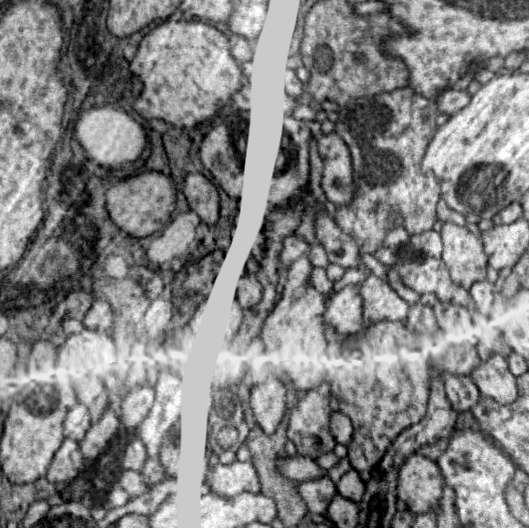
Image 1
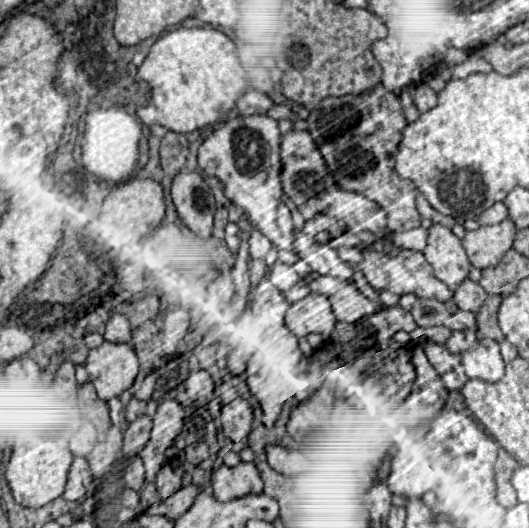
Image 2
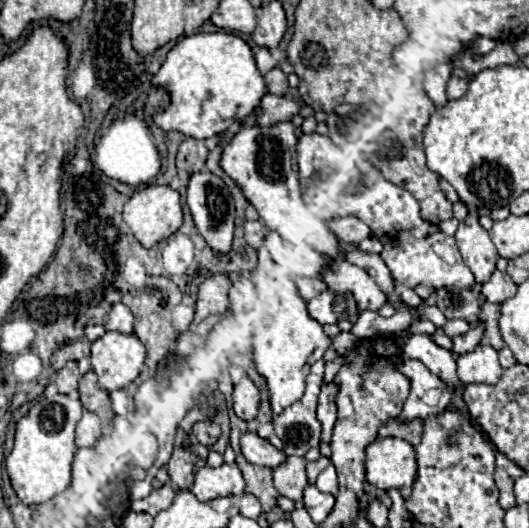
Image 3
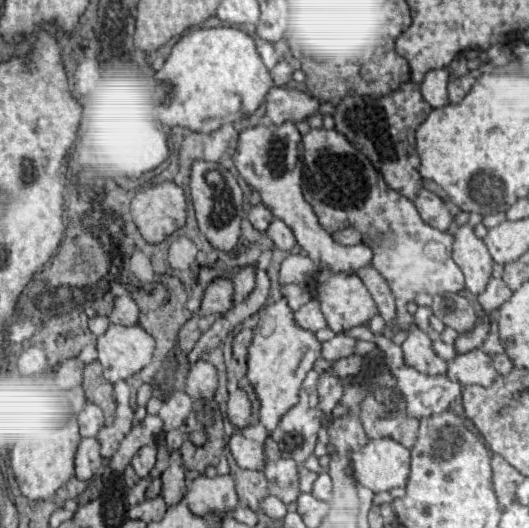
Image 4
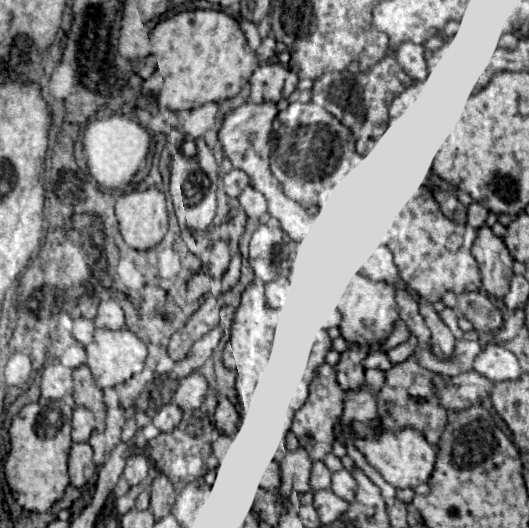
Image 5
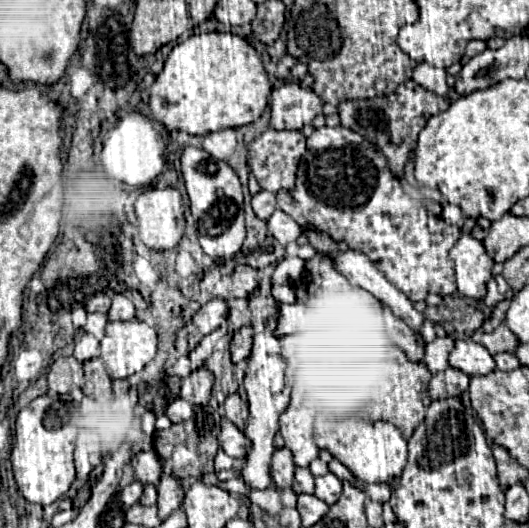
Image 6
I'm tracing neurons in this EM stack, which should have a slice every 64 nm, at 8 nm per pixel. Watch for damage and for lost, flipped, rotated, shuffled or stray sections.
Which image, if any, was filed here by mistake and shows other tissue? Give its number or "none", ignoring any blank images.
none

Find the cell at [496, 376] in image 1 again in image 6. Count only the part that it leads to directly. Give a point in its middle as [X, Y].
[469, 358]

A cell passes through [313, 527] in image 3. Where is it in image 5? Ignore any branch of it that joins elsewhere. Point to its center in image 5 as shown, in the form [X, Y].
[308, 518]

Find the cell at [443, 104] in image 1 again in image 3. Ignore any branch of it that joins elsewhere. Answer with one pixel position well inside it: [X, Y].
[457, 89]

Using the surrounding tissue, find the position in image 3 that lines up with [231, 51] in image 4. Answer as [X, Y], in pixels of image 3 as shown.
[226, 58]

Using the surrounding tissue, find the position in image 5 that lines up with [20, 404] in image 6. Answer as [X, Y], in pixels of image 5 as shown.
[11, 412]

